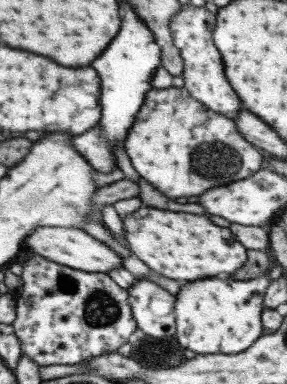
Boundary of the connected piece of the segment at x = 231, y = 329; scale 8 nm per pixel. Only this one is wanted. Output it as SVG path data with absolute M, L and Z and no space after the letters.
M267 275L246 281L234 279L198 279L186 283L176 293L174 317L176 333L173 337L184 349L195 354L240 353L262 335L262 297L269 284Z

